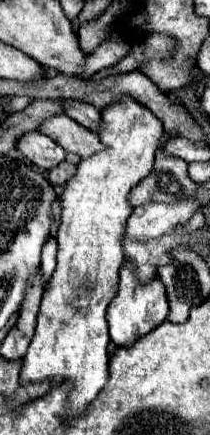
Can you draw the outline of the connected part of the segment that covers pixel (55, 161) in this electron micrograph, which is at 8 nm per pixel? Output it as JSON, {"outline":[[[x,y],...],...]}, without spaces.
{"outline":[[[31,131],[23,137],[23,141],[17,145],[17,149],[31,159],[37,167],[41,169],[51,169],[55,165],[59,165],[65,159],[65,151],[47,135],[39,133],[39,131]]]}

